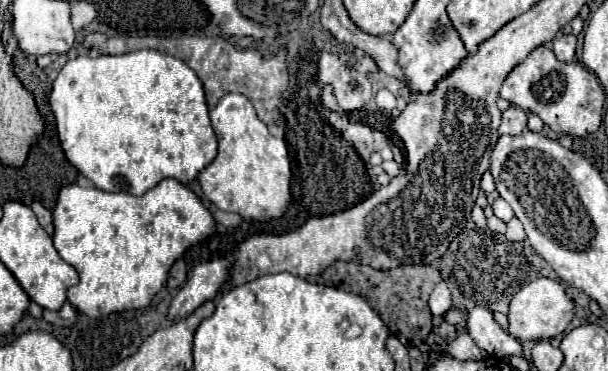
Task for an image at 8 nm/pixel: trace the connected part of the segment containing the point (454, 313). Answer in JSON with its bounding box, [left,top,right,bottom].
[445,308,467,330]

